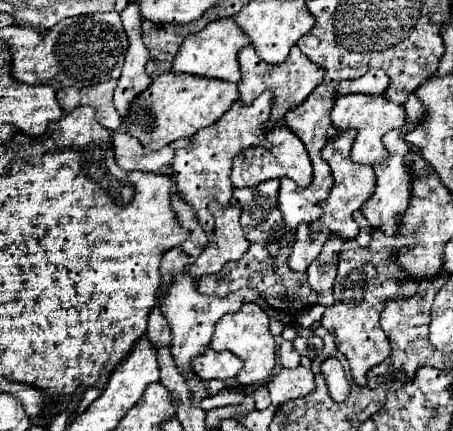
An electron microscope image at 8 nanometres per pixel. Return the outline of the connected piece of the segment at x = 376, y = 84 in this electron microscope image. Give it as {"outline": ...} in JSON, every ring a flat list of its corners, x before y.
{"outline":[[370,69,366,75,354,81,342,81,338,85,338,95,348,93,366,93,366,95,382,95,388,89,388,75,384,69]]}

